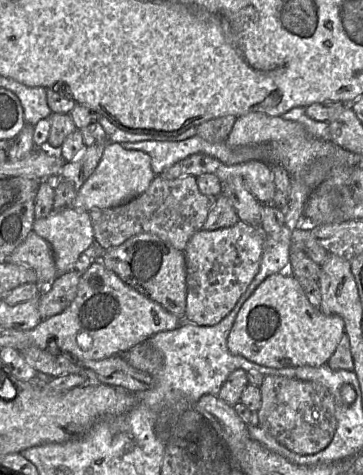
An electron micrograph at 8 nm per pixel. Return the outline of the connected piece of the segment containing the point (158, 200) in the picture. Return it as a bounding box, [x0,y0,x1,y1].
[89,175,214,251]

